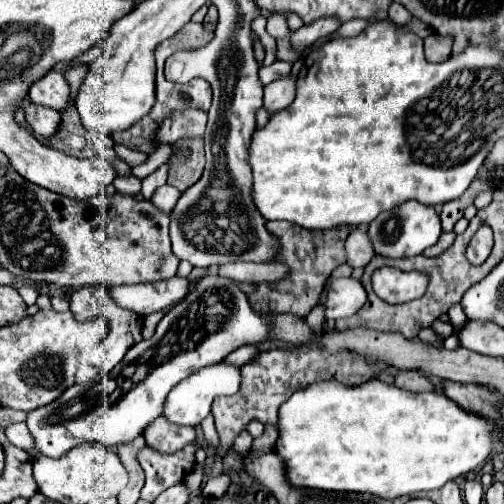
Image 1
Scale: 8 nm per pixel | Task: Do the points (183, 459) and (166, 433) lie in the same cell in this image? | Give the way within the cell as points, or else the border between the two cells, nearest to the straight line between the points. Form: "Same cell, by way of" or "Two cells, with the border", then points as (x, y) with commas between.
Two cells, with the border (146, 445), (155, 448), (158, 452), (172, 454), (172, 452), (177, 452), (178, 450), (184, 448), (186, 444), (196, 441)

